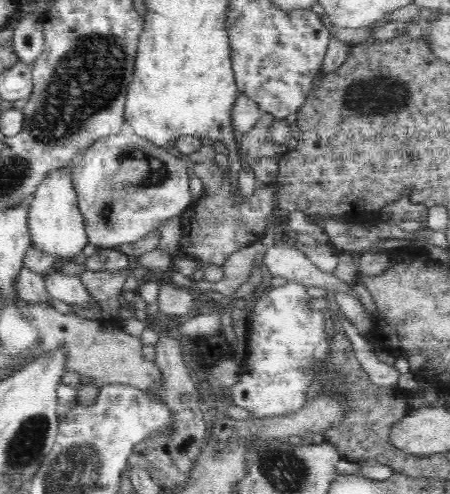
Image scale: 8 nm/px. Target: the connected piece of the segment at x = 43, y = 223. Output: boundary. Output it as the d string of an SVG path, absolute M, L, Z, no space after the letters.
M71 162L66 170L53 171L47 175L29 200L27 223L32 245L40 253L55 255L57 259L69 259L81 253L89 243L85 219L81 217L77 194L72 185L73 168L75 163Z

